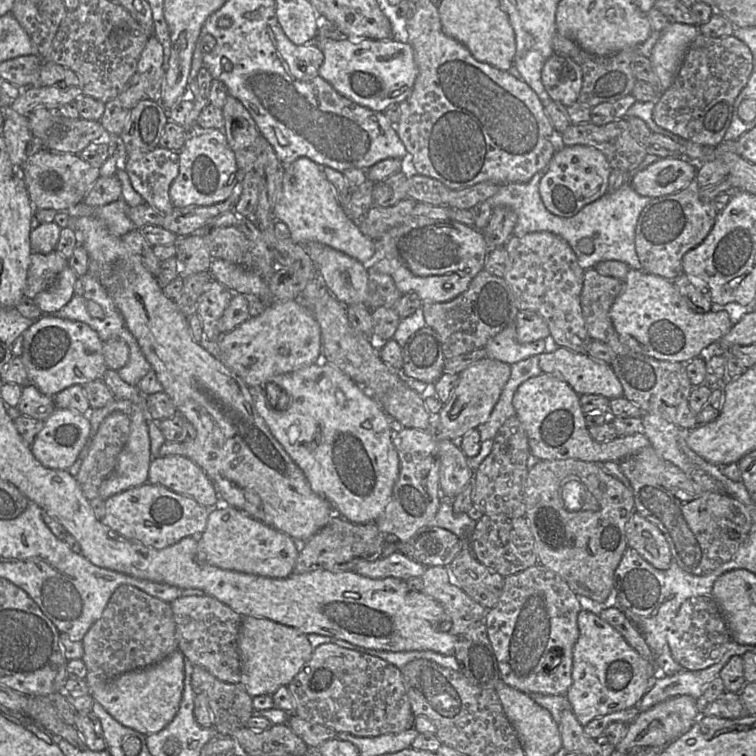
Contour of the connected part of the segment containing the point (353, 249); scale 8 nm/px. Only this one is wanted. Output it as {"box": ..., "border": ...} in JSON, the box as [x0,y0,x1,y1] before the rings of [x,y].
{"box":[274,157,375,264],"border":[[[300,157],[286,166],[282,191],[274,207],[274,220],[287,225],[290,239],[297,244],[318,242],[363,264],[375,253],[375,242],[364,235],[358,223],[347,216],[322,167],[307,157]]]}

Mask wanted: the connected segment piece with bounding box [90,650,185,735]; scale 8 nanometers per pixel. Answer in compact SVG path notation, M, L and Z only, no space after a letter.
M176 650L165 659L147 668L123 673L90 690L94 701L121 725L143 735L161 731L178 712L184 687L184 655Z

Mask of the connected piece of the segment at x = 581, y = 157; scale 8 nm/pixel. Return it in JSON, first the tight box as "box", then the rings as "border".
{"box":[539,145,612,217],"border":[[[572,145],[557,148],[539,183],[541,200],[548,211],[560,217],[571,217],[585,205],[607,192],[612,168],[605,155],[593,146]]]}

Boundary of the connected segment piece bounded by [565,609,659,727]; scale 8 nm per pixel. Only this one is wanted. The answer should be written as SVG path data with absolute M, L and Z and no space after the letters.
M582 609L577 618L579 638L573 648L572 684L565 696L584 727L597 717L637 706L652 686L658 670L597 614Z

